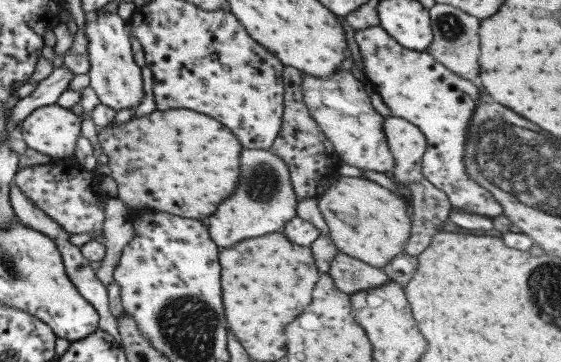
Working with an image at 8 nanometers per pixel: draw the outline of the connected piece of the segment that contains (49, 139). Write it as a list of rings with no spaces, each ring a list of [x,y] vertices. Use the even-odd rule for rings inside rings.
[[[55,104],[35,109],[20,124],[20,138],[27,148],[58,159],[75,157],[76,143],[81,136],[81,123],[87,117],[75,115],[71,109]]]

